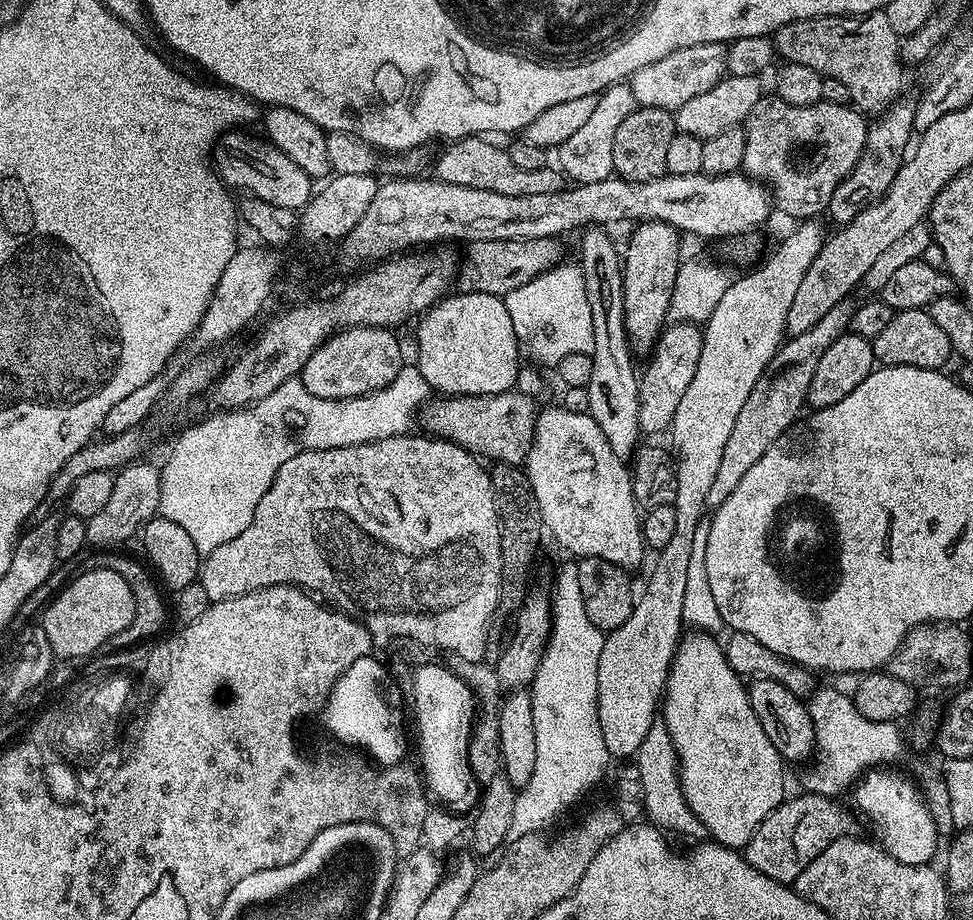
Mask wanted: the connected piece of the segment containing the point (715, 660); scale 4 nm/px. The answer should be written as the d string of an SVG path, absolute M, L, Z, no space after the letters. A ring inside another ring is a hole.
M692 630L681 639L664 686L662 721L679 760L681 794L685 796L690 810L701 820L707 835L715 843L743 850L747 848L758 826L762 826L765 818L786 799L786 761L774 746L774 742L770 742L766 730L762 730L754 714L754 706L750 706L745 681L727 661L725 645L715 638L715 635L707 631Z

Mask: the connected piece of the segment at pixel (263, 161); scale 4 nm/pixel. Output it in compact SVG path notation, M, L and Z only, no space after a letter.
M224 130L215 137L210 157L217 176L229 189L240 187L244 194L256 196L262 202L270 202L270 206L303 209L314 195L313 177L302 170L293 159L288 158L282 150L278 150L267 139L255 140L247 136L244 130Z

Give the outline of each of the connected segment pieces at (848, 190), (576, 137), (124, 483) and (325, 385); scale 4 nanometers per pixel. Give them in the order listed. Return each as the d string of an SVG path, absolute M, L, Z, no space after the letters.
M907 98L897 100L871 121L868 129L868 146L864 155L834 190L828 203L826 212L827 215L832 215L833 225L848 224L869 202L887 192L890 182L906 163L904 151L908 148L908 139L911 138L912 132L914 136L915 123L916 106L911 99L908 101Z
M629 83L612 84L604 89L596 99L594 110L589 119L573 133L566 142L560 144L556 150L559 169L567 179L575 183L598 182L613 175L613 138L618 126L636 110L637 103Z
M133 462L117 471L114 476L114 491L106 506L87 520L88 544L92 546L120 546L123 540L139 533L147 520L160 511L160 468L152 464Z
M344 328L310 354L298 378L310 394L331 400L345 400L382 390L394 382L405 363L396 334L387 328Z

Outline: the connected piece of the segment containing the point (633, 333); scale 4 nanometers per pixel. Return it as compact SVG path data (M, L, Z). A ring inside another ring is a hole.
M641 220L635 225L628 249L622 252L624 269L624 330L637 353L651 353L668 318L675 279L682 261L681 233L661 220Z

